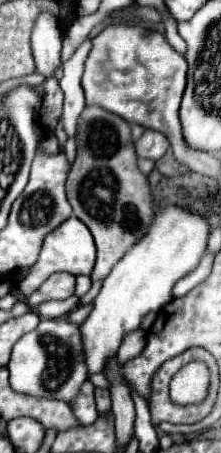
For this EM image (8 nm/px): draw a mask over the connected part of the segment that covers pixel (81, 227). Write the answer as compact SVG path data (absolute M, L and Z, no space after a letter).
M70 216L64 224L60 224L54 232L50 232L46 238L44 238L44 244L42 244L42 252L40 252L40 258L34 266L28 268L26 276L18 282L18 294L20 298L28 298L32 292L36 292L40 288L40 284L54 272L70 272L70 274L86 274L90 276L92 274L92 268L94 268L94 260L96 260L96 246L94 246L94 238L90 234L90 230L86 228L84 222L80 222L76 216Z

